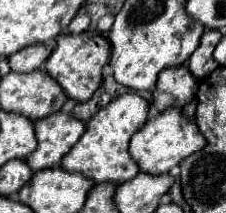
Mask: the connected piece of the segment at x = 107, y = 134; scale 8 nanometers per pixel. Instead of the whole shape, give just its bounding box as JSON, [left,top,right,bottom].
[62,93,150,183]

